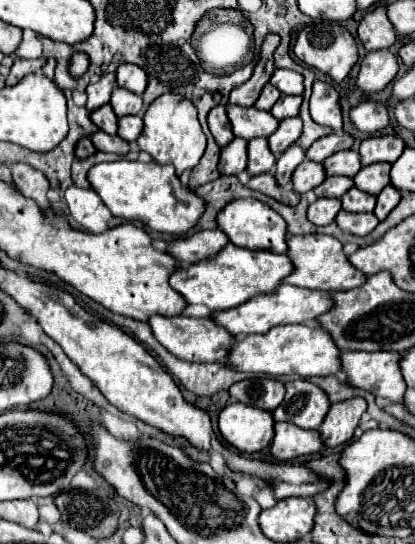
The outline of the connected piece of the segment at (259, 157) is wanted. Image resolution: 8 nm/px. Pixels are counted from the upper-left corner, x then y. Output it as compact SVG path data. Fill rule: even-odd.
M263 137L251 139L249 145L247 145L247 151L249 151L249 159L247 159L247 169L245 171L247 171L249 177L269 173L273 169L275 155L269 151L267 139L263 139Z

